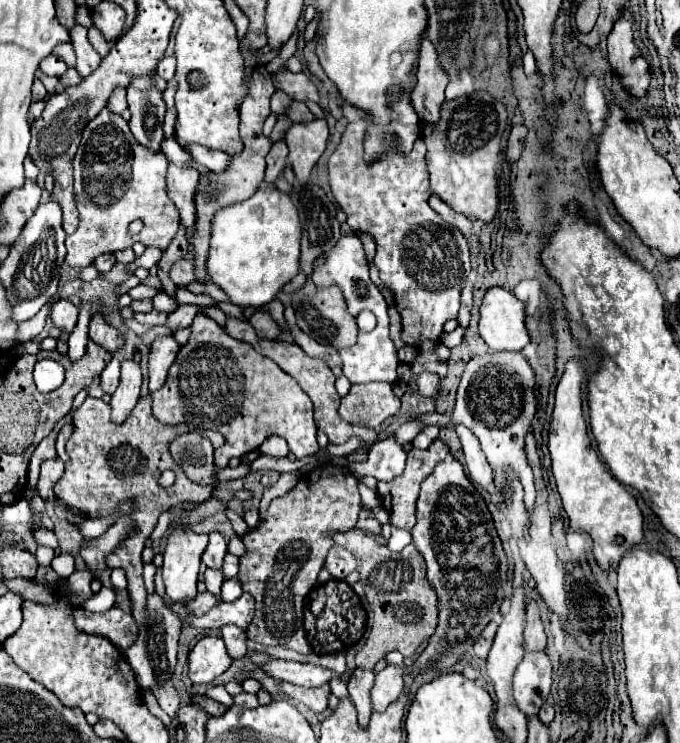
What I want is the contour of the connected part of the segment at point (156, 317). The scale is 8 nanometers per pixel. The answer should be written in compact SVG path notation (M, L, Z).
M150 311L150 313L136 313L134 319L138 319L140 323L146 323L146 325L164 325L166 319L168 319L168 313L164 311Z

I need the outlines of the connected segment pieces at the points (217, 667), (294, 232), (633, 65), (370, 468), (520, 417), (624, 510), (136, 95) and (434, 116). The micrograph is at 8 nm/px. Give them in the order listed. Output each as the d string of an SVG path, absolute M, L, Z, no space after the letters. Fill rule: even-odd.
M208 635L202 637L194 649L188 653L188 677L194 683L212 683L232 665L232 657L222 641L222 637Z
M268 185L258 189L252 199L218 211L212 223L206 271L234 305L262 307L298 275L300 239L302 229L294 203L286 193Z
M622 7L618 21L608 35L608 59L622 77L622 85L636 97L644 95L650 85L650 65L634 43L634 19Z
M396 435L378 441L374 449L370 449L368 459L364 463L352 463L348 465L350 473L354 473L356 479L362 479L366 475L372 475L380 481L392 481L404 471L406 463L406 451L404 445L396 441Z
M486 353L486 355L476 355L466 363L464 375L458 385L456 393L456 407L450 415L418 415L416 419L422 421L424 425L436 425L436 427L454 427L454 425L464 425L480 441L480 449L486 455L488 463L492 467L504 467L512 469L514 475L520 479L526 497L524 505L534 509L534 475L532 467L528 463L528 455L524 451L526 447L526 435L532 431L532 419L536 415L538 399L536 399L536 381L534 381L534 371L524 359L522 353Z
M572 359L566 363L566 371L556 389L556 405L554 405L554 413L550 421L550 431L548 431L548 451L552 457L552 473L554 473L560 497L562 497L562 505L570 519L570 527L574 531L586 531L588 535L592 535L592 541L594 541L592 551L594 551L598 565L602 569L610 569L618 565L626 549L644 541L642 513L636 505L634 495L626 491L626 487L608 473L608 467L600 461L596 449L592 447L592 441L588 437L588 427L582 417L582 381L586 375L588 375L588 365L584 365L580 359Z
M152 75L132 81L128 87L128 109L132 111L132 119L128 123L134 139L148 149L160 149L160 143L164 139L162 121L166 107L162 93L152 85Z
M424 35L420 43L420 61L416 77L418 83L410 93L412 107L424 123L436 123L440 117L440 105L444 101L444 89L450 79L444 73L442 65L438 65L438 53L428 35Z

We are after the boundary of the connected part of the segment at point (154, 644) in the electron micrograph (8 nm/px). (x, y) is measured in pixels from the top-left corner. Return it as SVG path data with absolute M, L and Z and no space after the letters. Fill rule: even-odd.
M148 595L148 617L138 633L136 643L126 649L126 661L130 663L130 667L136 673L136 681L140 691L150 691L152 695L156 695L158 705L174 719L178 709L180 709L180 695L174 687L172 675L174 675L174 667L176 667L176 647L178 647L178 637L180 637L180 619L166 607L164 599L154 595Z

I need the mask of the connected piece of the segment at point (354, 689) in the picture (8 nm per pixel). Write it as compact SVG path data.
M356 667L350 681L348 681L348 691L350 697L356 705L358 711L358 721L364 725L370 721L370 713L372 713L372 705L370 705L370 689L374 687L374 673L368 669L360 669Z

